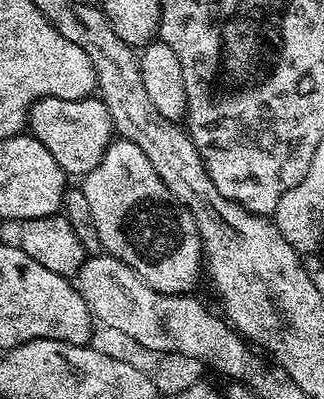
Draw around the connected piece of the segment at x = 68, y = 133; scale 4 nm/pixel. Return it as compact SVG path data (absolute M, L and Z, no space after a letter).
M48 96L36 100L29 110L27 128L35 139L47 146L51 158L59 162L59 166L69 178L83 178L91 170L95 170L115 136L111 114L99 98L64 100Z

